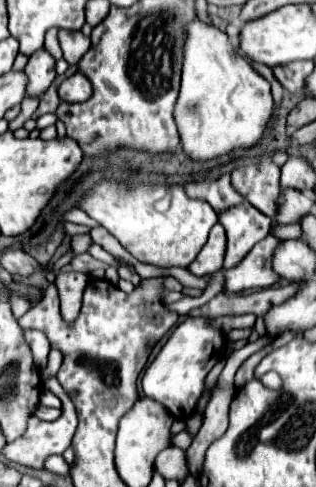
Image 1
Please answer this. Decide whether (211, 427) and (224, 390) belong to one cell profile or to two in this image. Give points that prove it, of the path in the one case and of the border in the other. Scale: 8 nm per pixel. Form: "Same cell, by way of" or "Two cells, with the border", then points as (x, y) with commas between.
Same cell, by way of (221, 409)

